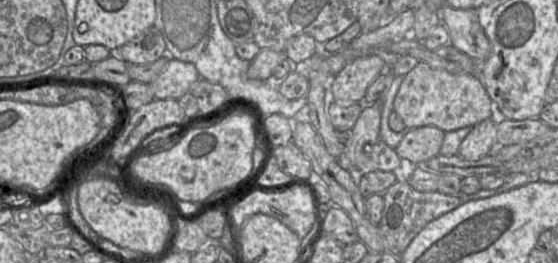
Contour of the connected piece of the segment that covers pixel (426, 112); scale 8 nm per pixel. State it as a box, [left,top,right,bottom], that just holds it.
[393,62,496,132]

